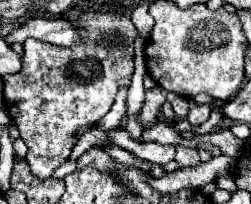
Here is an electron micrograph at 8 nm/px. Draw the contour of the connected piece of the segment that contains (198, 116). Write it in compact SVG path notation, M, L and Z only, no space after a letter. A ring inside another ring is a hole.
M192 104L192 108L190 108L190 112L188 112L186 118L188 118L188 122L192 122L192 124L202 124L202 122L208 120L210 110L212 110L210 104Z

